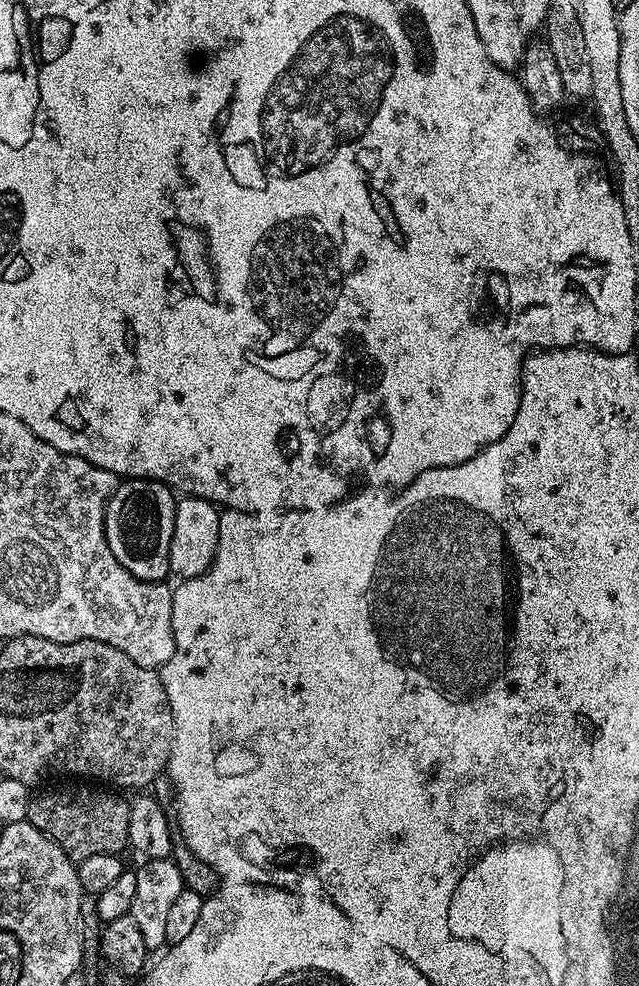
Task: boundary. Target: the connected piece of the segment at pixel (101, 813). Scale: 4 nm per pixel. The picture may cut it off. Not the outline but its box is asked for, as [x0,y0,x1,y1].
[28,782,134,862]

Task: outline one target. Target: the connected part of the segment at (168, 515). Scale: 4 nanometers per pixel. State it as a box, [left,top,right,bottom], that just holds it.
[104,478,176,581]

